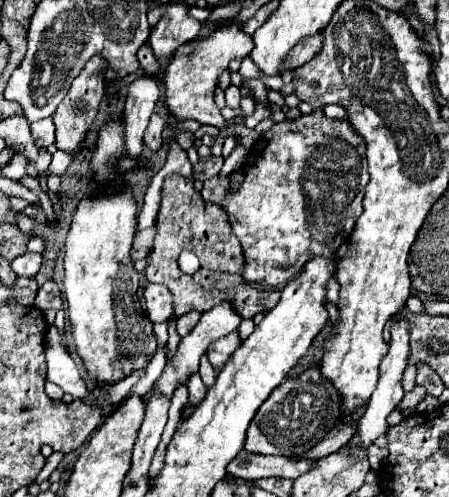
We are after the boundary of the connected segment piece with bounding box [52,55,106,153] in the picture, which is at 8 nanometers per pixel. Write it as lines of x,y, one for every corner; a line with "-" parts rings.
96,55
82,67
78,77
72,81
72,87
70,87
66,99
58,105
56,113
52,115
54,125
56,125
56,145
58,145
58,149
74,153
80,147
80,141
84,141
84,137
90,131
90,125
92,125
92,121
98,113
100,101
104,97
104,73
106,73
106,59

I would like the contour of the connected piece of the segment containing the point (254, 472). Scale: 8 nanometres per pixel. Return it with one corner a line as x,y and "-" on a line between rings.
242,449
228,465
226,471
234,477
242,479
260,479
260,477
286,477
286,479
296,479
298,475
306,473
314,463
310,461
296,461
296,459
286,459
286,457
266,457
266,455
256,455
248,453

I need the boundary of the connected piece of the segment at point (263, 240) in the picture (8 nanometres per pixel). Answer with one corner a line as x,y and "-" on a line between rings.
318,107
312,109
310,115
276,123
268,133
264,133
246,157
244,181
240,185
228,183
228,177
212,177
204,181
200,195
206,203
216,203
226,211
232,233
242,245
242,279
258,287
278,287
294,279
310,259
334,259
338,247
346,243
356,219
362,213
366,183
368,165
364,157
364,139
352,131
350,123
328,119
322,107

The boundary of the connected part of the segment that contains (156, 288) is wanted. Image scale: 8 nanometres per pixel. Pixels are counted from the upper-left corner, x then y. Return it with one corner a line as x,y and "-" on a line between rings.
148,283
144,289
144,303
146,303
146,313
152,323
164,323
172,315
172,295
168,287

